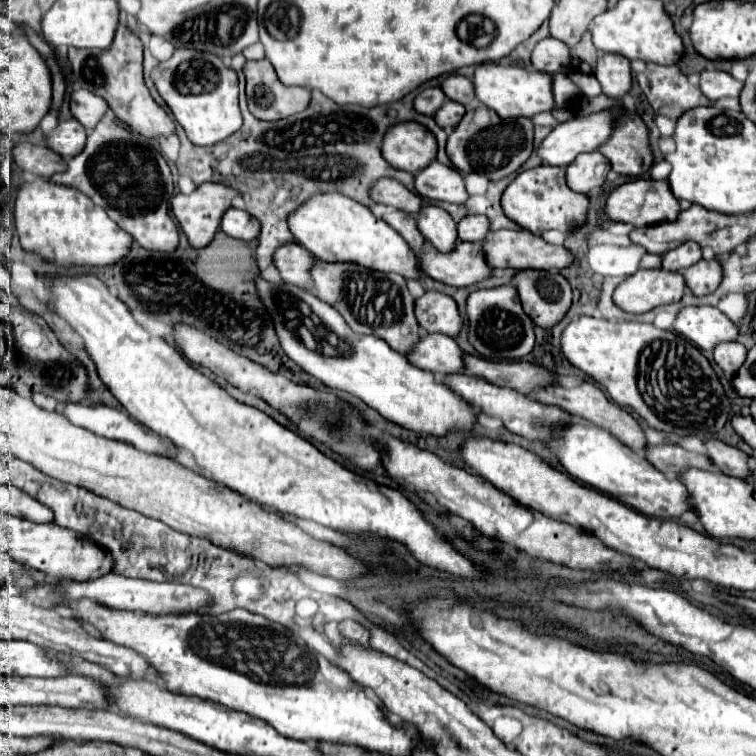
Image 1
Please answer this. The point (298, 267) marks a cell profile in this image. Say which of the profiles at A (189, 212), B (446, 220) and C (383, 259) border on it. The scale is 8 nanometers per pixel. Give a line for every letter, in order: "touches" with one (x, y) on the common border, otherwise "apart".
A: apart
B: apart
C: touches (305, 248)

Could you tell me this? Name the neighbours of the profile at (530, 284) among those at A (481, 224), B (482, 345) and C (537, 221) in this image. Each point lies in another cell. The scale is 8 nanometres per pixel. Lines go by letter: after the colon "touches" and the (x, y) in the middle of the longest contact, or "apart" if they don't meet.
A: apart
B: touches (522, 305)
C: apart

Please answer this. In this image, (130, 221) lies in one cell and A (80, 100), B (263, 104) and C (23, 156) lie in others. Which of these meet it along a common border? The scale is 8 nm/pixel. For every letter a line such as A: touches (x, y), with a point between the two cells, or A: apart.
A: touches (95, 125)
B: apart
C: touches (61, 170)

